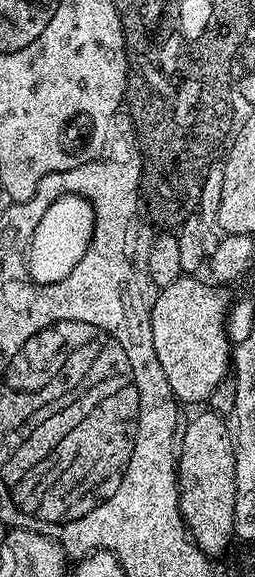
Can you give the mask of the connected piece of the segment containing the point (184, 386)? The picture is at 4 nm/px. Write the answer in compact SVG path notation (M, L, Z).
M194 275L176 278L172 284L160 290L151 311L150 330L152 343L156 347L156 359L160 359L160 367L164 367L164 375L175 398L182 403L187 401L190 405L197 401L209 402L212 391L216 391L221 381L227 380L232 369L232 340L226 334L226 308L230 305L230 297L222 290L225 288L209 280L206 282L198 279Z

